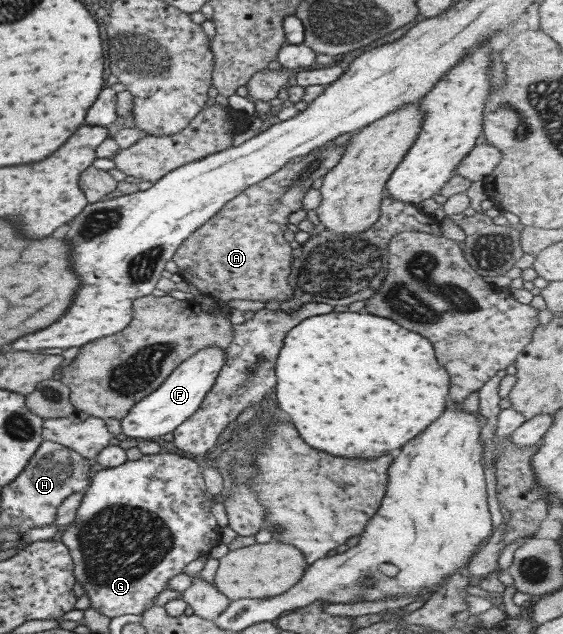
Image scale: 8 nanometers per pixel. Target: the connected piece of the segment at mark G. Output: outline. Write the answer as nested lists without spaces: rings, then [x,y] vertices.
[[[162,453],[144,455],[137,461],[126,461],[117,467],[104,468],[91,476],[88,487],[83,491],[82,501],[76,508],[76,515],[66,529],[63,529],[60,541],[67,547],[70,557],[72,557],[74,579],[82,587],[86,597],[88,597],[88,607],[96,609],[98,613],[109,618],[118,617],[118,615],[141,615],[148,607],[154,605],[154,597],[160,591],[166,589],[168,579],[180,574],[183,571],[184,565],[190,563],[193,559],[206,557],[210,548],[218,545],[221,538],[221,529],[216,524],[214,516],[212,516],[210,511],[214,503],[213,495],[208,493],[207,487],[204,485],[201,470],[201,462],[196,463],[176,454]]]

